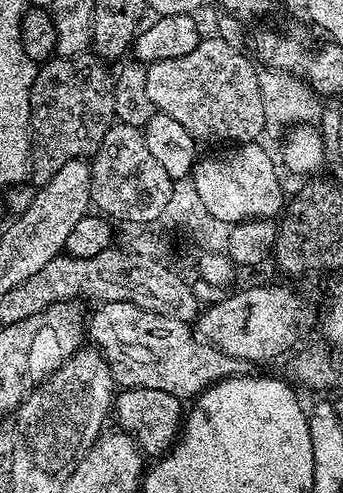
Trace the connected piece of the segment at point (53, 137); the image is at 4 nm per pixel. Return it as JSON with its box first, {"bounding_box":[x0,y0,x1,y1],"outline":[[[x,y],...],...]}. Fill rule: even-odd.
{"bounding_box":[29,52,117,186],"outline":[[[85,52],[75,56],[54,57],[38,68],[30,103],[32,141],[29,175],[31,179],[33,177],[34,186],[46,184],[68,161],[90,158],[101,147],[107,129],[113,126],[117,117],[114,80],[105,67],[106,64],[96,54]]]}

